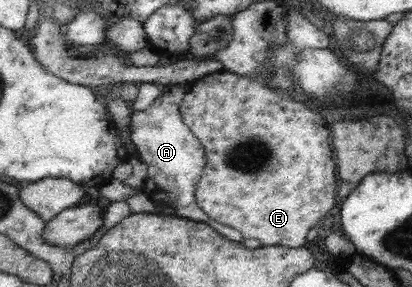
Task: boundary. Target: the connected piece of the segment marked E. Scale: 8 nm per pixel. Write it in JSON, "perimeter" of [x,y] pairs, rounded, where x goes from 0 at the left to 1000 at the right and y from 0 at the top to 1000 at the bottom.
{"perimeter":[[[524,247],[451,293],[447,310],[451,328],[444,338],[444,408],[454,408],[454,436],[464,436],[464,449],[473,449],[473,477],[500,512],[505,537],[502,582],[493,599],[490,624],[483,627],[478,659],[481,714],[522,770],[532,770],[539,787],[566,791],[575,808],[585,808],[592,833],[624,833],[638,857],[697,857],[704,864],[738,857],[745,847],[745,812],[813,714],[813,679],[818,679],[818,610],[813,610],[818,582],[808,561],[808,519],[799,505],[799,477],[808,467],[799,463],[799,449],[794,449],[799,422],[789,422],[789,401],[779,408],[774,394],[760,390],[740,355],[723,355],[711,341],[689,345],[667,314],[646,303],[631,268]]]}

